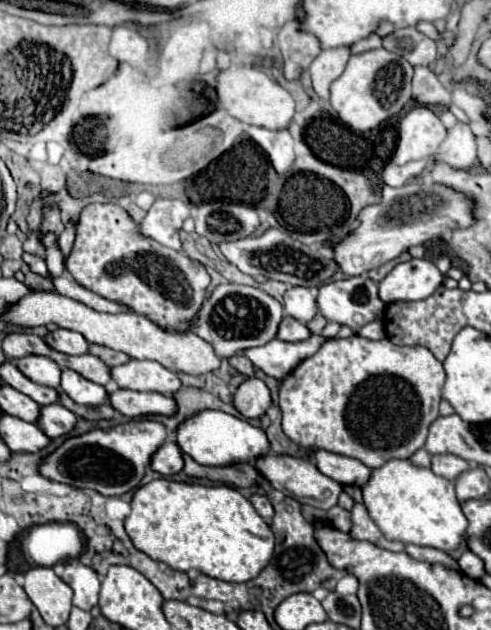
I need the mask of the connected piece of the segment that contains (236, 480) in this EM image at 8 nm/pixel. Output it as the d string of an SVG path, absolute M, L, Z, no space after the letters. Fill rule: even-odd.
M183 454L183 462L183 472L193 478L209 478L213 482L225 482L237 488L249 488L259 480L259 472L249 462L235 462L229 466L203 466L191 460L187 454Z

